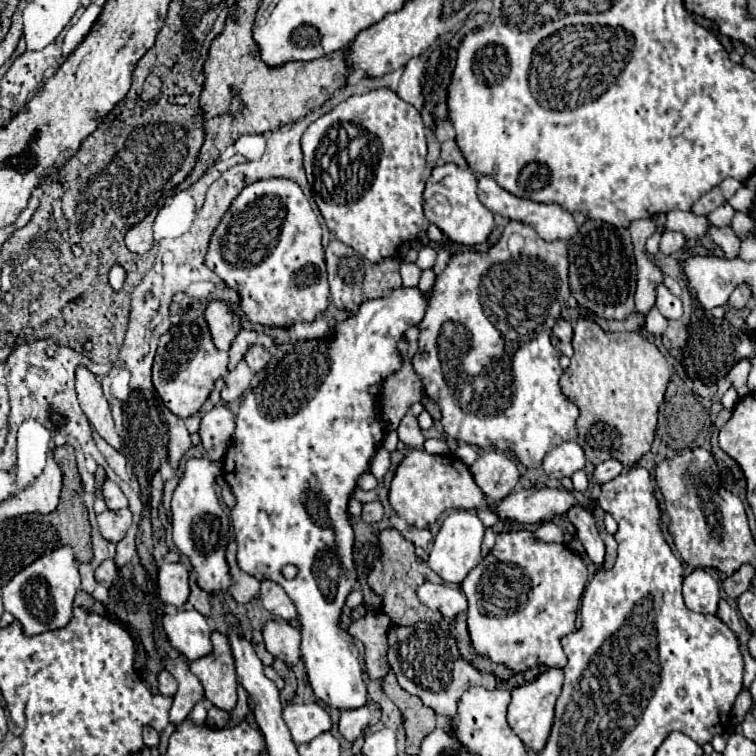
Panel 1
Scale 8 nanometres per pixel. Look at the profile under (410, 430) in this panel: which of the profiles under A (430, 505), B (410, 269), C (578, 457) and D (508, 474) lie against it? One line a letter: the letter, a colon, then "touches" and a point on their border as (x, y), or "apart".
A: touches (414, 448)
B: apart
C: apart
D: apart

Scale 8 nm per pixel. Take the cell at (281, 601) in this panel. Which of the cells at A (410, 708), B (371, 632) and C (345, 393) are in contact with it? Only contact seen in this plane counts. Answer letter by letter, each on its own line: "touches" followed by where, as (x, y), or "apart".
A: apart
B: apart
C: touches (284, 591)

